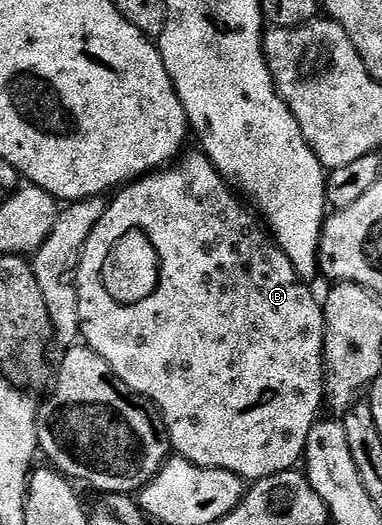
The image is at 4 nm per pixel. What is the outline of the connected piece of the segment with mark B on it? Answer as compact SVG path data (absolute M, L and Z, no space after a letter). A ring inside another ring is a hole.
M196 152L196 153L197 153L197 154L189 154L189 155L187 155L187 154L188 154L188 153L186 153L186 154L185 154L185 155L184 155L184 157L182 157L182 158L181 158L181 159L180 159L180 161L178 161L178 162L177 162L177 163L176 163L176 164L173 164L173 165L170 165L170 166L169 166L169 167L168 167L168 168L162 168L162 169L160 169L160 170L158 170L158 171L156 171L156 172L154 172L154 173L152 173L152 174L146 174L146 175L144 175L144 176L142 176L142 177L140 177L140 178L138 178L138 179L136 179L136 180L134 180L134 181L132 181L132 182L130 182L130 183L128 183L128 185L126 185L126 186L125 186L125 187L124 187L124 188L121 188L121 189L118 189L118 190L117 190L117 191L116 191L116 193L114 193L114 194L113 194L113 195L112 195L112 198L113 198L113 197L114 197L114 198L113 198L113 202L112 202L112 198L111 198L111 201L110 201L110 202L109 202L109 203L108 203L108 205L106 205L106 208L105 208L105 211L104 211L104 212L103 212L103 220L99 220L99 224L95 224L95 232L91 232L91 236L90 236L90 237L89 237L89 239L88 239L88 240L87 240L87 244L86 244L86 245L85 245L85 250L84 250L84 252L83 252L83 253L82 253L82 254L81 254L81 262L80 262L80 264L79 264L79 265L78 265L78 266L77 266L77 268L76 268L76 271L75 271L75 281L76 281L76 283L77 283L77 299L78 299L78 300L79 300L79 320L80 320L80 321L81 321L81 338L82 338L82 339L83 339L83 342L84 342L84 345L87 345L87 346L90 346L90 347L91 347L91 349L92 349L92 350L96 350L96 351L97 351L97 354L98 354L98 355L99 355L99 356L103 356L103 360L107 360L107 364L111 364L111 368L112 368L112 369L113 369L113 371L114 371L114 372L115 372L115 376L119 376L119 380L123 380L123 384L127 384L127 385L128 385L128 386L129 386L129 387L131 387L131 388L132 388L132 390L133 390L133 391L134 391L134 392L136 392L136 393L137 393L137 394L141 394L141 395L142 395L142 396L144 396L144 397L145 397L145 398L149 398L149 399L150 399L150 400L152 400L152 401L153 401L153 402L154 402L154 404L156 404L156 405L157 405L157 409L158 409L158 410L160 410L160 412L161 412L161 418L162 418L162 420L163 420L163 421L165 421L165 426L166 426L166 427L167 427L167 428L168 428L168 429L169 429L169 441L170 441L170 443L171 443L171 446L172 446L172 449L173 449L173 450L174 450L174 451L176 451L176 453L177 453L177 454L178 454L178 455L180 455L180 457L182 457L182 458L186 458L186 459L187 459L187 460L188 460L188 461L189 461L189 462L194 462L194 464L196 464L196 466L204 466L204 467L206 467L206 468L208 468L208 469L210 469L210 470L226 470L226 471L227 471L227 472L231 472L231 473L232 473L232 474L237 474L237 475L238 475L238 476L239 476L239 477L240 477L240 478L242 478L242 479L243 479L243 480L256 480L256 479L259 479L259 478L266 478L266 477L267 477L267 476L275 476L275 475L276 475L276 474L278 474L278 473L279 473L279 472L283 472L283 471L284 471L284 470L292 470L292 469L294 469L294 467L296 467L296 466L297 466L297 465L298 465L298 463L300 463L300 462L301 462L301 461L302 461L302 458L303 458L303 455L304 455L304 452L305 452L305 445L306 445L306 444L307 444L307 436L308 436L308 435L309 435L309 433L310 433L310 432L311 432L311 428L312 428L312 427L313 427L313 424L314 424L314 422L316 422L316 421L318 421L318 418L319 418L319 415L320 415L320 414L317 414L317 413L319 413L319 412L320 412L320 410L321 410L321 406L322 406L322 410L323 410L323 403L324 403L324 402L325 402L325 401L326 401L326 398L327 398L327 395L326 395L326 393L325 393L325 311L324 311L324 309L323 309L323 306L322 306L322 303L321 303L321 302L320 302L320 301L319 301L319 298L316 298L316 296L315 296L315 295L313 295L313 294L312 294L312 292L311 292L311 291L309 291L309 290L308 290L308 288L307 288L307 287L305 287L305 286L308 286L308 285L306 285L306 283L305 283L305 282L304 282L304 281L303 281L303 279L301 279L301 277L299 277L299 276L298 276L298 275L297 275L297 273L296 273L296 272L295 272L295 268L294 268L294 267L293 267L293 265L292 265L292 264L291 264L291 260L287 260L287 256L286 256L286 255L285 255L285 254L284 254L284 253L283 253L283 251L281 251L281 247L280 247L280 246L278 246L278 245L277 245L277 243L276 243L276 241L274 241L274 239L273 239L273 238L272 238L272 237L270 237L270 235L269 235L269 234L268 234L268 233L267 233L267 230L266 230L266 227L265 227L265 226L264 226L264 225L262 225L262 223L261 223L261 222L260 222L260 221L258 221L258 219L257 219L257 218L256 218L256 217L254 217L254 218L255 218L255 219L253 219L253 218L252 218L252 216L251 216L251 215L249 215L249 214L248 214L248 212L247 212L247 211L245 211L245 210L244 210L244 208L243 208L243 207L241 207L241 202L242 202L242 199L241 199L241 198L240 198L240 197L238 197L238 195L237 195L237 194L236 194L236 193L234 193L234 191L233 191L233 190L232 190L232 189L231 189L231 186L230 186L230 183L228 183L228 182L226 182L226 181L225 181L225 179L224 179L224 177L223 177L223 176L222 176L222 175L221 175L221 173L220 173L220 172L218 172L218 171L217 171L217 169L216 169L216 168L215 168L215 167L214 167L214 166L213 166L213 162L212 162L212 161L211 161L211 159L209 159L209 158L208 158L208 156L207 156L207 155L205 155L205 154L204 154L204 153L203 153L203 152ZM137 254L145 254L145 255L143 255L143 256L142 256L142 258L141 258L141 262L142 262L142 264L143 264L143 265L145 265L145 266L149 266L149 265L153 265L153 266L157 266L157 283L155 283L155 284L154 284L154 286L153 286L153 287L151 287L151 288L150 288L150 290L149 290L149 295L147 295L147 296L146 296L146 298L133 298L133 297L135 297L135 296L136 296L136 294L137 294L137 290L136 290L136 288L135 288L135 287L133 287L133 285L135 285L135 284L136 284L136 282L137 282L137 281L139 281L139 280L140 280L140 278L141 278L141 274L140 274L140 272L139 272L139 271L137 271Z

